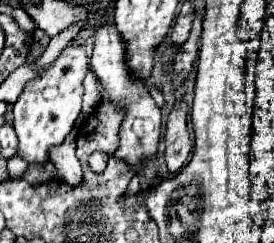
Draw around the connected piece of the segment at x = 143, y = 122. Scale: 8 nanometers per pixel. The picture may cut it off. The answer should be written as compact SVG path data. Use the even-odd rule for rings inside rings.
M112 22L100 26L94 32L94 52L92 52L90 68L94 70L98 80L104 84L104 88L106 88L108 96L112 98L112 102L122 106L124 112L126 112L126 120L124 120L122 130L120 130L120 148L114 152L114 156L122 158L130 166L142 170L142 166L158 150L160 108L156 106L156 102L148 94L148 90L136 78L132 78L132 74L128 72L128 66L126 66L126 60L124 60L124 44L122 44L120 34L118 34L118 30L116 30L116 26Z

